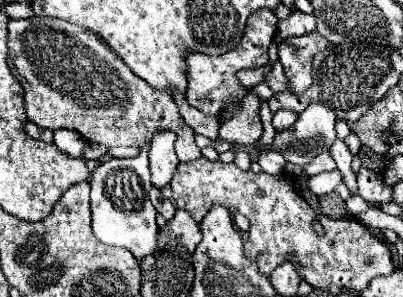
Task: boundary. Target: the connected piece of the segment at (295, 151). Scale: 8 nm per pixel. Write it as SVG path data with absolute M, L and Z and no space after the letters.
M310 104L304 112L300 112L300 116L294 122L294 126L276 132L276 136L274 136L270 146L260 146L256 142L254 150L256 152L274 150L274 152L280 152L286 158L286 162L292 162L292 164L298 164L298 166L306 166L306 164L310 164L310 160L314 160L314 156L318 156L320 152L328 150L334 144L334 140L336 140L334 126L336 126L336 114L332 110L326 110L326 108L318 106L318 104Z

